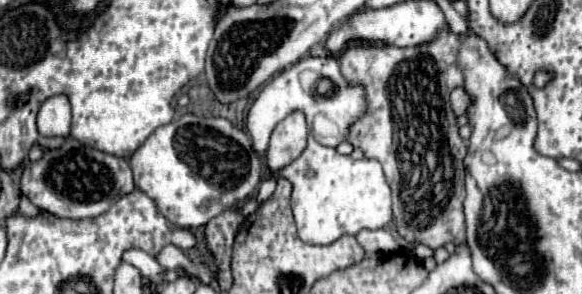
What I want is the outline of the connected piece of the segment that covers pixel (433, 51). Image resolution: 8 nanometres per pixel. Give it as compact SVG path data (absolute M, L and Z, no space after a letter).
M445 24L435 40L419 44L413 48L397 48L391 44L347 44L339 62L341 72L349 86L361 86L365 90L367 112L349 126L347 142L359 146L365 158L375 158L381 162L387 182L393 190L393 216L397 232L409 240L425 244L433 250L455 242L459 232L465 228L463 220L463 198L465 186L461 180L461 170L465 178L465 156L467 142L459 136L457 118L451 110L451 92L464 83L464 76L457 65L457 54L463 38L453 34L449 24Z

